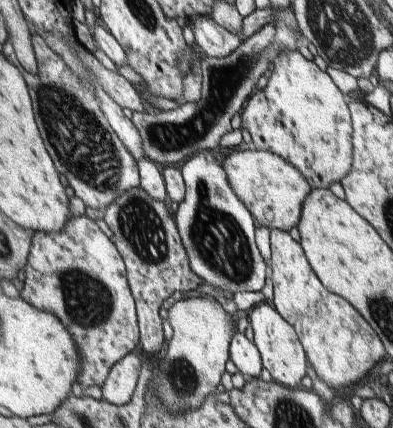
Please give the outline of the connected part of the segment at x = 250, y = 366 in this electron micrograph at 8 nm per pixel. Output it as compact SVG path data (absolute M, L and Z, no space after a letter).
M239 331L235 332L234 341L231 342L231 361L245 377L260 377L262 359L259 350L245 334Z

